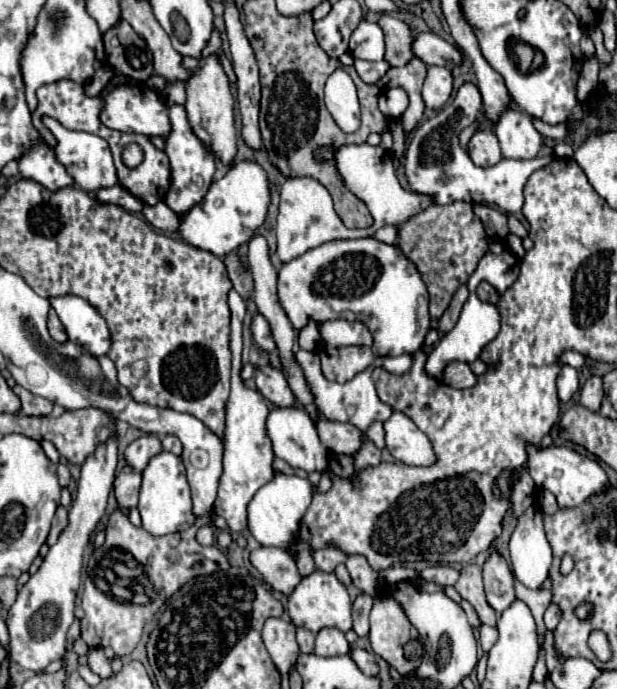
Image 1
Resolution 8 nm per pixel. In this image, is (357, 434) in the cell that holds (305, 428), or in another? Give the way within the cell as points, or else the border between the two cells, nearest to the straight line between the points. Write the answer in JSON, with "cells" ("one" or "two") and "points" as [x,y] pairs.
{"cells":"two","points":[[314,420],[319,439],[321,440],[323,447],[329,453]]}

